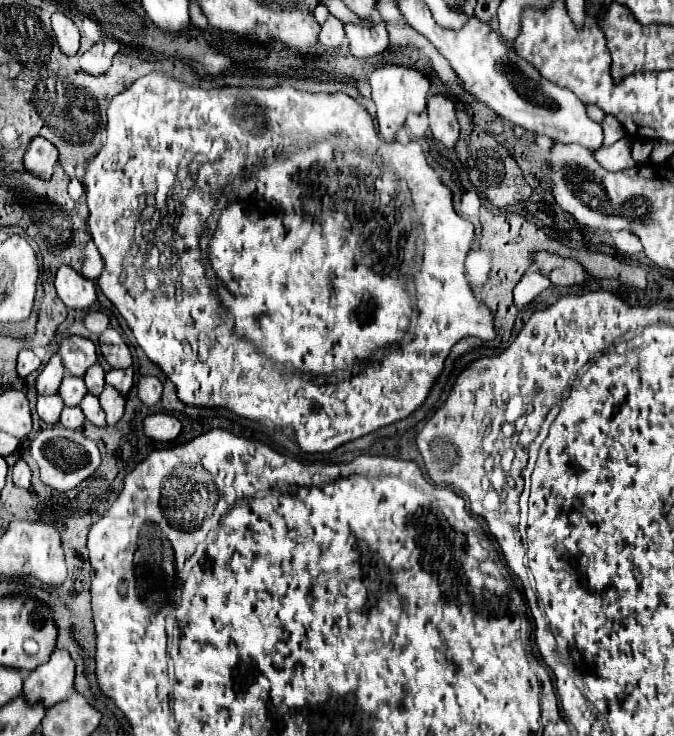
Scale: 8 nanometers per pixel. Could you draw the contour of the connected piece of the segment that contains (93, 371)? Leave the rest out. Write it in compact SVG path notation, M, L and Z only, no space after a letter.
M98 362L94 366L90 366L90 370L86 370L84 382L86 382L86 388L88 388L90 394L98 396L102 392L102 388L104 388L104 370Z

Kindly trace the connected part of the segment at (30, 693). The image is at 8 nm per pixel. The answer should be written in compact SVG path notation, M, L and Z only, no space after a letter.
M54 650L48 662L32 670L24 680L24 700L52 708L68 698L74 686L74 660L66 650Z

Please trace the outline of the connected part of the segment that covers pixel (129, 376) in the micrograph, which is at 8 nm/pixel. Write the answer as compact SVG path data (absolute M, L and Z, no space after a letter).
M132 368L106 372L106 384L114 386L122 396L126 396L130 392L132 384L134 384L134 372L132 372Z

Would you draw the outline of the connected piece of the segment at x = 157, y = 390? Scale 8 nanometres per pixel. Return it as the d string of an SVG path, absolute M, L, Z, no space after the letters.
M140 376L138 380L138 398L146 406L154 406L160 402L162 396L162 384L156 376Z

